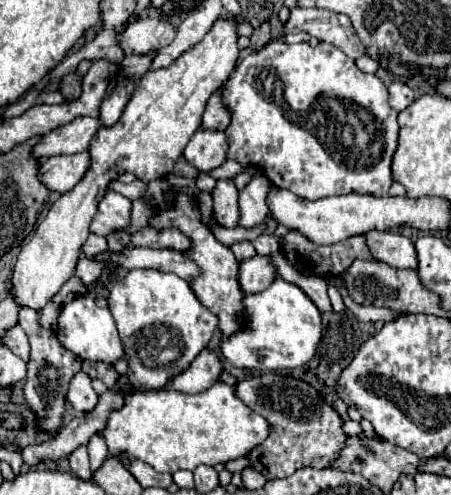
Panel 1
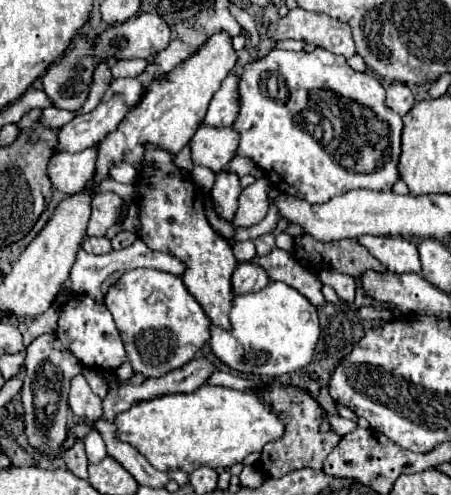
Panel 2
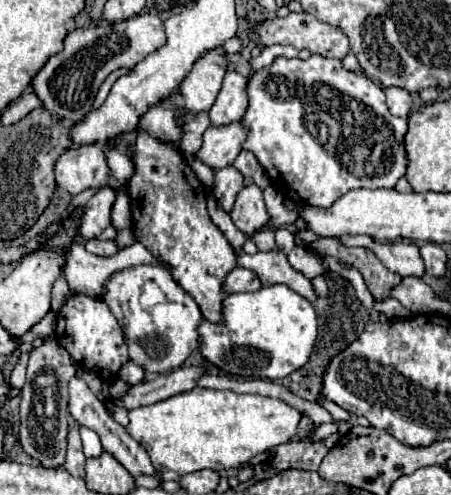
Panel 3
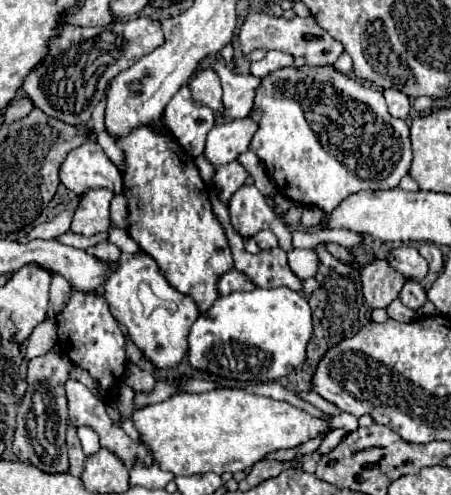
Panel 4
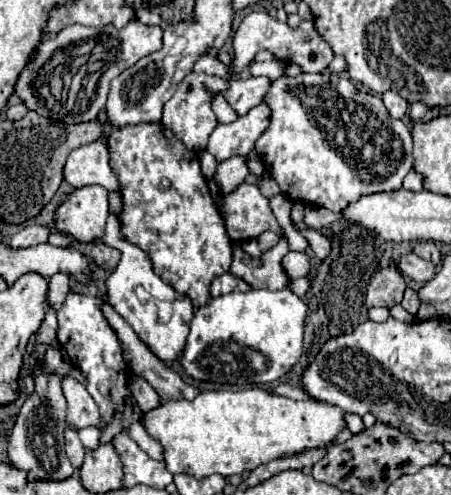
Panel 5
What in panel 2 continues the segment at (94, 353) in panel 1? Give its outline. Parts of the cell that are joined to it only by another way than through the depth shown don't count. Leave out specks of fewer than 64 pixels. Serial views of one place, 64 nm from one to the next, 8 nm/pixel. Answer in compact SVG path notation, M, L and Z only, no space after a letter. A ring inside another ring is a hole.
M74 294L62 306L56 336L64 344L64 348L68 348L88 368L96 366L102 370L116 370L126 360L124 344L120 340L120 334L118 334L114 320L112 320L110 310L106 306L96 304L90 296Z

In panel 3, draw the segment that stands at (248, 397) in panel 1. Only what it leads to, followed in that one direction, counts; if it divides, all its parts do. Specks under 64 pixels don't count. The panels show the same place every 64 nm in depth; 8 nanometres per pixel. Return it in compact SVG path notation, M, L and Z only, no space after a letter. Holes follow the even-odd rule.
M302 414L300 418L300 432L288 440L288 444L280 444L270 450L268 464L276 472L284 472L290 468L298 470L318 470L322 458L328 454L328 448L324 440L314 442L312 434L316 432L316 424L310 420L310 416Z

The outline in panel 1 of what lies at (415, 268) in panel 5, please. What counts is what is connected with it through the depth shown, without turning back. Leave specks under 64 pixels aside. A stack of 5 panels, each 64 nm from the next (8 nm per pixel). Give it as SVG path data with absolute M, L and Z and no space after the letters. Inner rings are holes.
M372 230L366 234L370 254L392 268L416 270L416 250L410 238L392 230Z

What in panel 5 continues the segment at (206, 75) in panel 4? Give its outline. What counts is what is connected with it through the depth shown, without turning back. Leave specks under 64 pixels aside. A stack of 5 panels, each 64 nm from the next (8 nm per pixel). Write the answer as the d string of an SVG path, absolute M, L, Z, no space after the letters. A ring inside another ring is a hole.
M218 92L218 94L214 94L216 98L212 100L212 110L214 110L214 114L216 114L216 118L218 118L218 122L220 124L228 124L228 122L234 122L238 116L236 116L236 112L230 108L230 104L222 98L222 94Z

